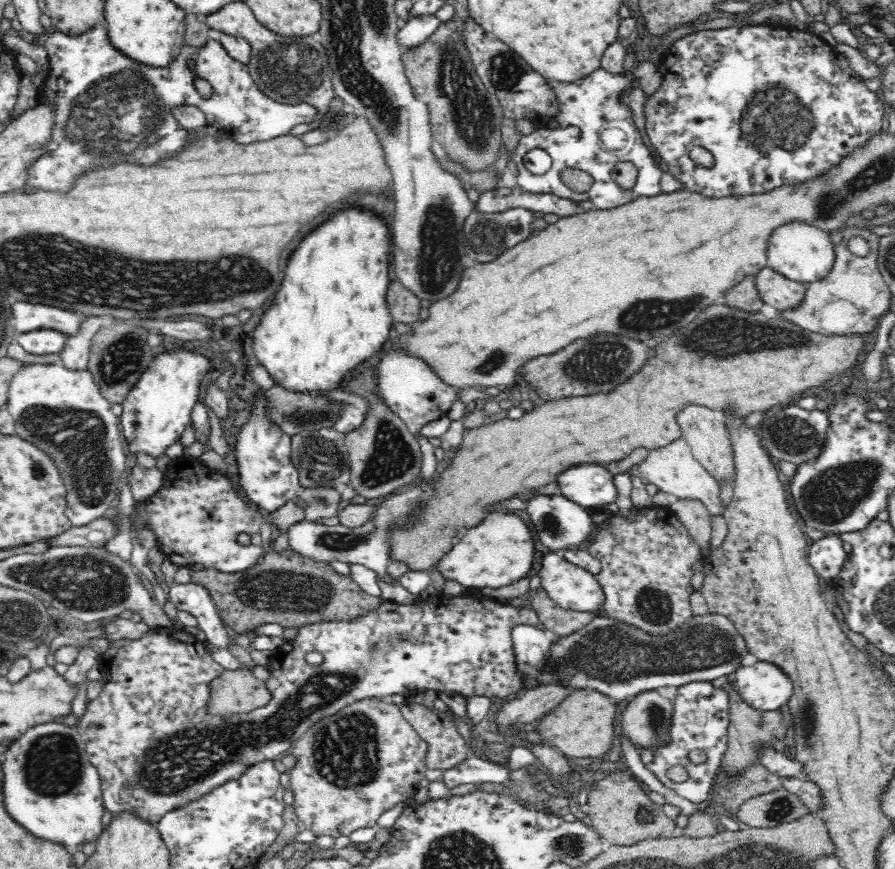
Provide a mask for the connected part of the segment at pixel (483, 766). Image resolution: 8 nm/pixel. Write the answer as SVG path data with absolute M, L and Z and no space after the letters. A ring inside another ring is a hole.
M477 755L464 758L454 768L442 771L440 780L448 788L456 788L460 784L478 784L478 782L502 783L509 780L508 774L513 771L508 764L493 762Z

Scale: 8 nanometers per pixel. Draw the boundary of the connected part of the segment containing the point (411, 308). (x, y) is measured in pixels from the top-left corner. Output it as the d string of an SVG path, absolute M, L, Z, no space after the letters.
M391 281L387 288L387 307L395 323L414 326L420 319L421 298L408 290L400 281Z

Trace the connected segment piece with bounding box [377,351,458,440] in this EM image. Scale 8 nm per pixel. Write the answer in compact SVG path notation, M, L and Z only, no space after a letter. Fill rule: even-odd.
M390 351L381 359L378 366L378 390L386 406L396 413L413 433L416 439L424 437L422 428L432 420L438 420L448 413L456 400L458 390L442 383L430 365L408 353Z

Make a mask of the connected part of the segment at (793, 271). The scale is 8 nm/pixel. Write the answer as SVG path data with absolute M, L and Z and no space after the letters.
M800 221L788 222L778 226L768 239L766 246L767 266L787 279L801 283L812 283L824 278L834 264L834 245L830 234L812 224Z

